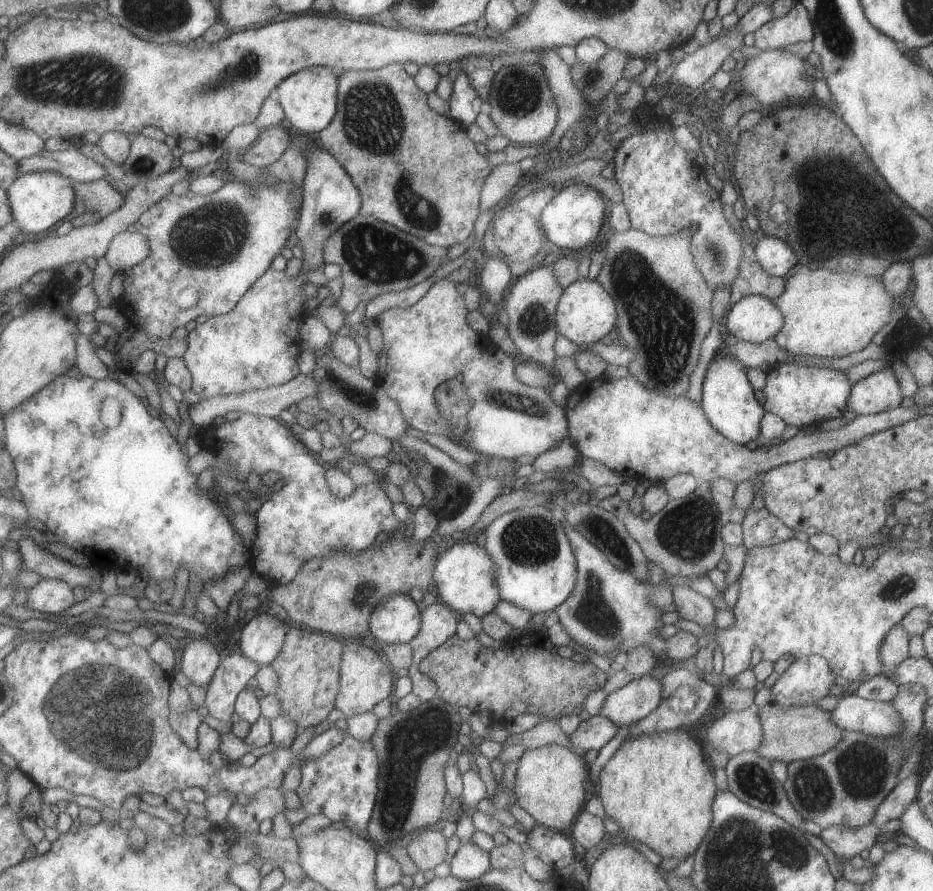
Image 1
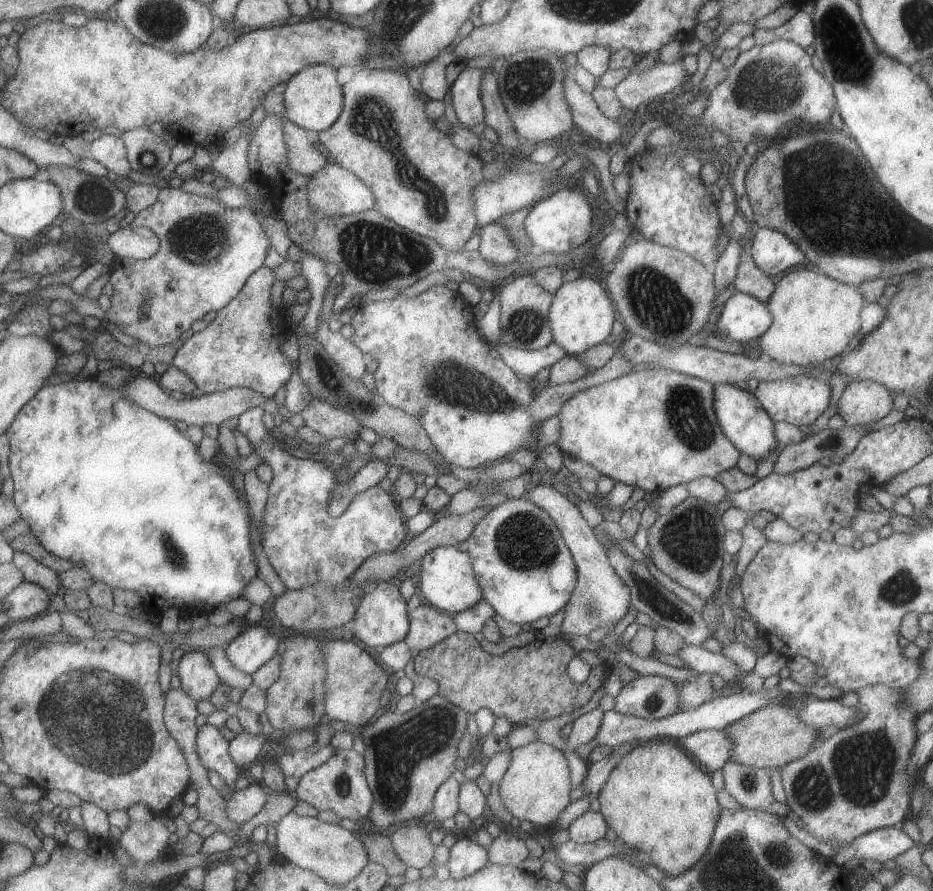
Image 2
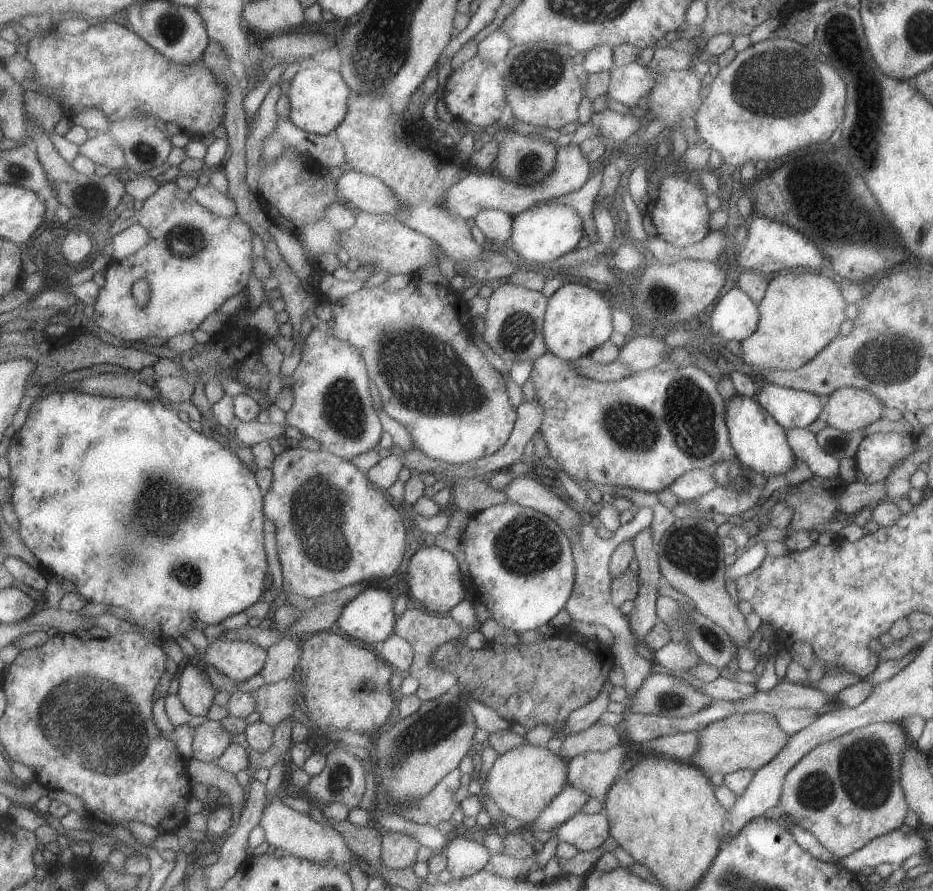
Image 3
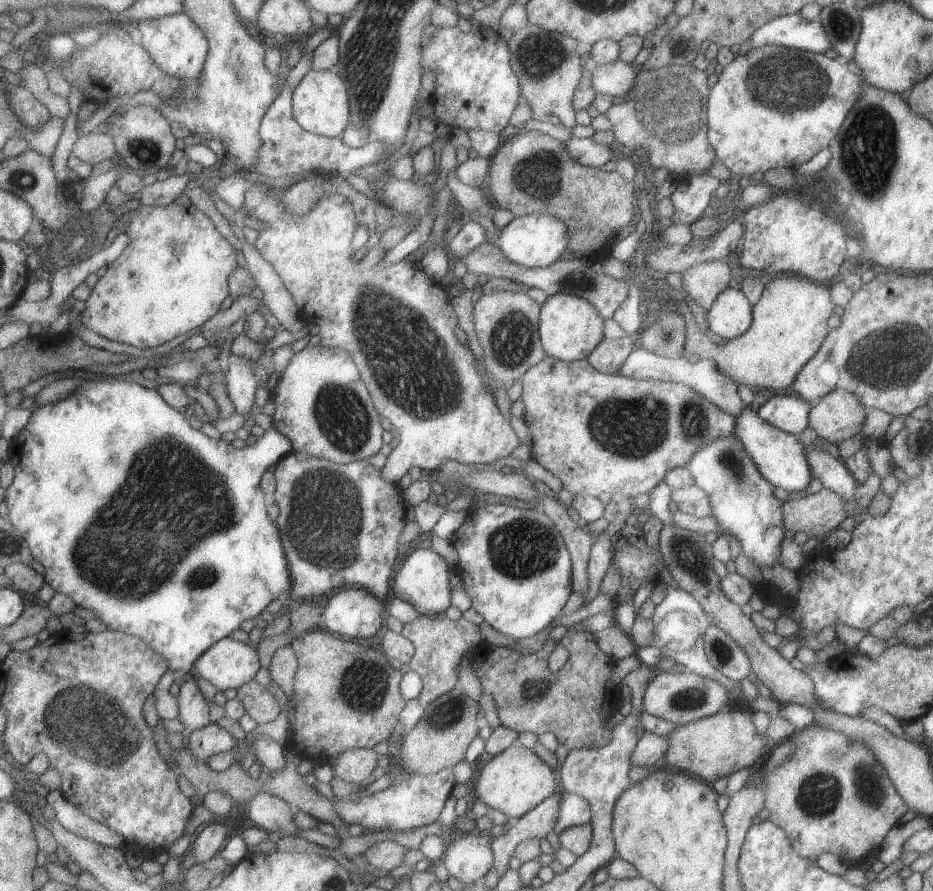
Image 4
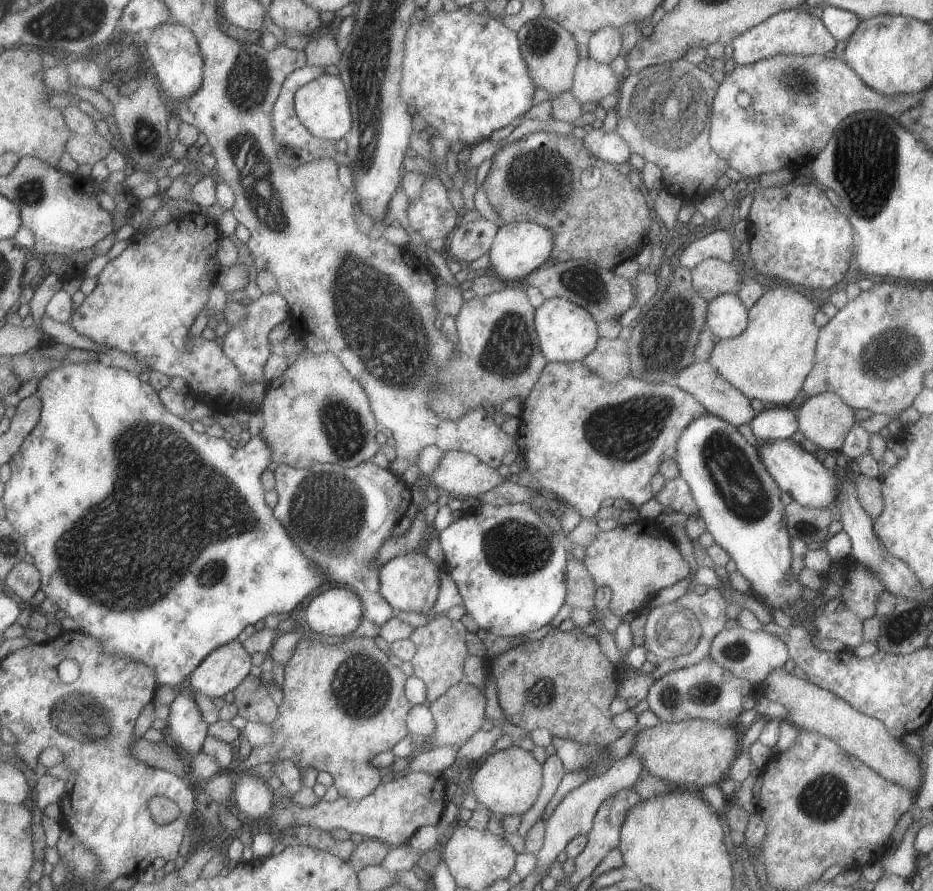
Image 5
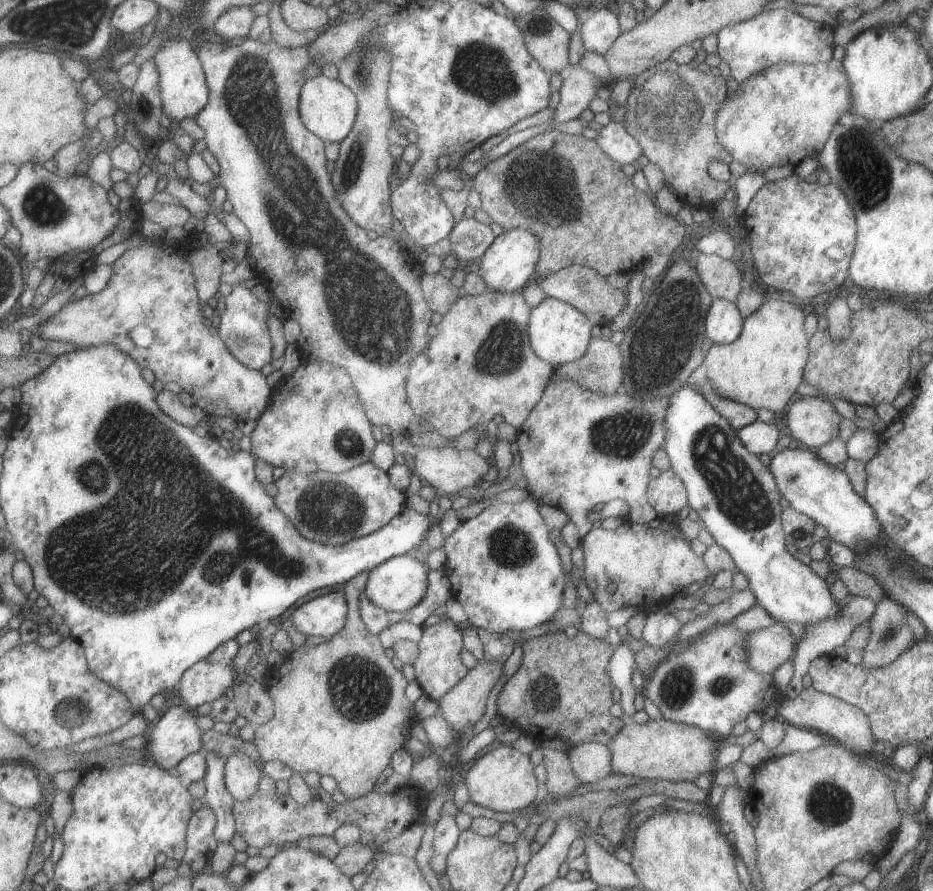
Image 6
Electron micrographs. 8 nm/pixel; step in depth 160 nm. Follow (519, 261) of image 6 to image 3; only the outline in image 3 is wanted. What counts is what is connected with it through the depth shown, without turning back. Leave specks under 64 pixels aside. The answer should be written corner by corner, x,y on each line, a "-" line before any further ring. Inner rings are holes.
545,202
528,208
512,218
510,248
526,262
535,262
544,266
562,254
572,251
584,235
581,218
573,207
557,202

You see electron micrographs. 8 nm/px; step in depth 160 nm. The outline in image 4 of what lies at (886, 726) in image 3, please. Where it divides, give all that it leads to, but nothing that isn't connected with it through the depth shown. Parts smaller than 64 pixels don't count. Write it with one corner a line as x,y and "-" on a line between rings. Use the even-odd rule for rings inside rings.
816,724
797,731
791,740
794,751
790,757
764,778
764,809
770,812
769,820
783,830
797,855
814,863
816,856
823,851
835,854
846,866
861,862
863,855
875,854
887,831
899,824
899,818
907,812
908,806
871,749
859,739
848,739
842,732

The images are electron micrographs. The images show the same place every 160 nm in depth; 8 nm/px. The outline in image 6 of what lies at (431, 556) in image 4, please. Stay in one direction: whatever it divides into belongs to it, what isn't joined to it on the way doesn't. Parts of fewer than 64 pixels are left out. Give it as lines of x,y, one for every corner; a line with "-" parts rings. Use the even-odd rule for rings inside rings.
399,555
376,566
370,572
370,580
365,592
371,601
386,611
412,612
427,596
430,588
430,572
431,568
427,562
419,562
417,558

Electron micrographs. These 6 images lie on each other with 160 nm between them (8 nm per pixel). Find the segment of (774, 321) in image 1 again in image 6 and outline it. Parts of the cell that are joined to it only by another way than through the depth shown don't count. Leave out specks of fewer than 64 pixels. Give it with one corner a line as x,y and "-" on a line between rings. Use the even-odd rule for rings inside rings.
712,299
704,322
705,336
715,344
733,342
741,332
743,317
727,299

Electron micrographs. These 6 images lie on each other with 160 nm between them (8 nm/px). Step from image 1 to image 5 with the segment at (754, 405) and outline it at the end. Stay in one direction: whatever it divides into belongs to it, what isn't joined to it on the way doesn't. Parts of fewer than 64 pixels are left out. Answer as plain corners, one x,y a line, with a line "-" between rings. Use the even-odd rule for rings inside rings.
792,439
757,440
756,451
762,466
773,478
781,492
787,492
792,500
801,506
833,507
833,499
838,487
838,476
835,471
823,468
819,455
805,451

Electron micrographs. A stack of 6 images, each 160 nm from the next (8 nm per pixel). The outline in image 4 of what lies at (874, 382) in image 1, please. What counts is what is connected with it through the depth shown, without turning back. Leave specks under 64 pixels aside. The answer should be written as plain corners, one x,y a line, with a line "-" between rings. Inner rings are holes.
837,388
824,394
819,402
811,407
808,414
808,425
816,432
817,438
831,444
839,444
842,440
861,432
865,413
866,408
854,394

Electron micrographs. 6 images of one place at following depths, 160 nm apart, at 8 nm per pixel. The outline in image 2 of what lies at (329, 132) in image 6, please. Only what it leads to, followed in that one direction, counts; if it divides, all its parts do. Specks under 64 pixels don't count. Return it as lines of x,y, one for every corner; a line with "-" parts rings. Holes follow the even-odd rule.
330,64
307,66
295,75
284,90
286,98
286,112
291,121
306,128
316,136
324,130
330,129
339,120
344,111
344,90
339,80
339,69

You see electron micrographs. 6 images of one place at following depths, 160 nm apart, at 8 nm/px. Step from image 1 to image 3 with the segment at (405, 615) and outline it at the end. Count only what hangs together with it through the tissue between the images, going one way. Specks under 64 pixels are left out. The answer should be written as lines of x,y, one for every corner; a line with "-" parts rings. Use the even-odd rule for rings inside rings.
367,587
345,607
338,624
349,636
367,644
385,642
396,634
395,598
387,588

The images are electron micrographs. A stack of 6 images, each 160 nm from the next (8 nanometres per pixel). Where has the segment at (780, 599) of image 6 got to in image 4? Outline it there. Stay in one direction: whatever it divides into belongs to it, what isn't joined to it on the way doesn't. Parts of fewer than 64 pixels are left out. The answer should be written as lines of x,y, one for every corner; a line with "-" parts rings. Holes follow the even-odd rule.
731,433
699,447
685,468
691,473
694,484
707,493
711,516
722,528
722,534
735,537
741,553
748,556
753,565
772,567
777,563
779,544
785,531
781,502
775,498
773,487
759,474
735,435

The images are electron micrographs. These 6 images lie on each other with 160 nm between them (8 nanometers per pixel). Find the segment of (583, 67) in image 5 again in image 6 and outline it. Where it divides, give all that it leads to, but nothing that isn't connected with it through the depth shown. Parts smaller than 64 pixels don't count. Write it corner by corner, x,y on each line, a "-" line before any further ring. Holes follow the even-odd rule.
577,63
568,66
559,88
558,105
554,108
554,117
547,123
547,129
551,129
557,122
578,118
579,114
588,108
591,99
597,97
595,94
599,87
604,85
606,83

